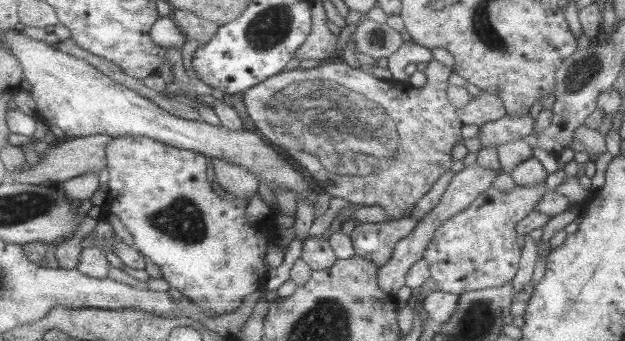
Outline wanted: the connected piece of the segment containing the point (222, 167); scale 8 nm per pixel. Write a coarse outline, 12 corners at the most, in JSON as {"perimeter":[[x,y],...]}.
{"perimeter":[[213,160],[227,193],[247,200],[259,194],[257,174],[229,160]]}

